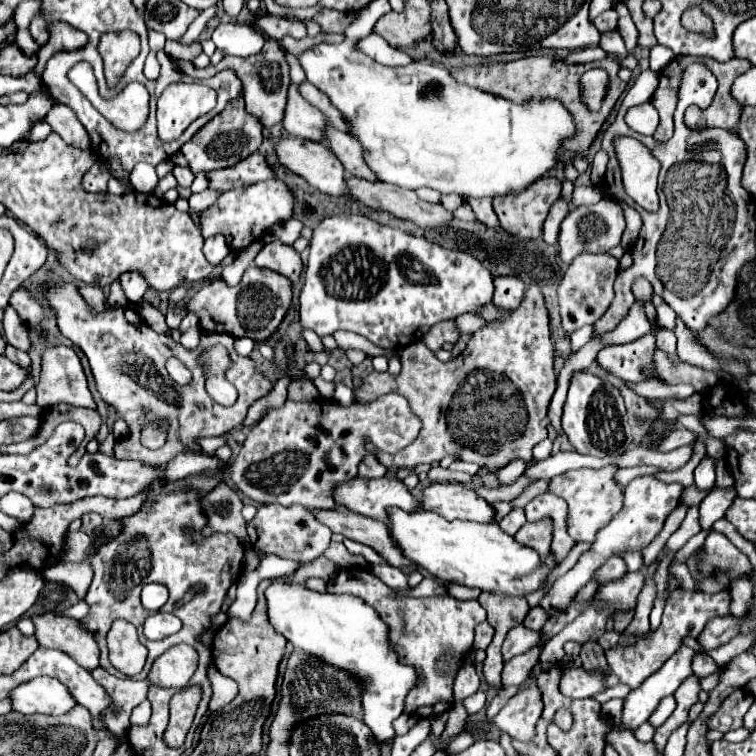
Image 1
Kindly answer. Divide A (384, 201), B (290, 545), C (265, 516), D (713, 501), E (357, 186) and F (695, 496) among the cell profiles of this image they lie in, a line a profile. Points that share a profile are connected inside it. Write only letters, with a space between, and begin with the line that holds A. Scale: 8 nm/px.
A E
B C
D
F

